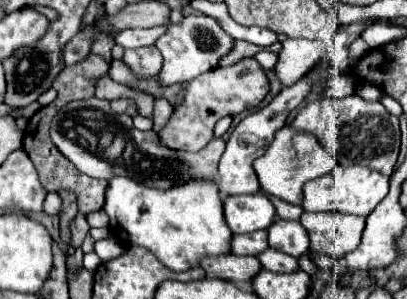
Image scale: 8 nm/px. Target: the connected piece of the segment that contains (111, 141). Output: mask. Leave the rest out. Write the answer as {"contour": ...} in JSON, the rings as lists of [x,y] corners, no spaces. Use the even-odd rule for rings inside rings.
{"contour":[[[95,96],[87,100],[69,102],[65,108],[61,108],[51,122],[49,134],[57,150],[65,158],[69,158],[79,172],[91,178],[111,180],[113,176],[129,176],[135,182],[163,190],[177,186],[177,180],[213,180],[217,176],[217,162],[225,150],[225,142],[221,138],[213,138],[199,152],[177,152],[163,148],[153,130],[141,132],[133,128],[131,118],[127,114],[115,114],[109,108],[107,100],[99,100]]]}

